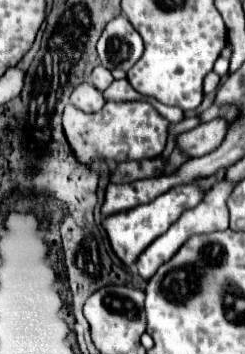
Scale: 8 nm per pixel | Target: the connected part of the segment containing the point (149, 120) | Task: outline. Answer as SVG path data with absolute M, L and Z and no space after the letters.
M106 103L98 113L78 111L68 105L64 111L64 131L68 143L78 155L78 161L96 165L100 159L108 161L132 161L132 159L152 159L158 157L166 147L168 121L158 115L150 103Z

